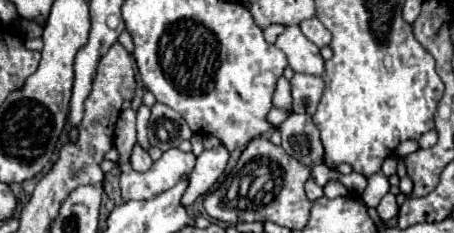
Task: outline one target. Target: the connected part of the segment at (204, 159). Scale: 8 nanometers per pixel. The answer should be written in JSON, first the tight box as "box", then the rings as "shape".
{"box":[182,146,230,206],"shape":[[[220,146],[220,148],[212,148],[212,150],[204,150],[198,160],[196,160],[196,166],[190,174],[190,184],[188,184],[188,190],[182,198],[182,204],[184,206],[190,206],[200,194],[208,192],[212,188],[212,184],[218,180],[218,176],[222,174],[226,162],[228,162],[228,156],[230,152]]]}

